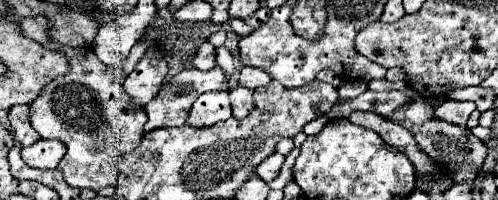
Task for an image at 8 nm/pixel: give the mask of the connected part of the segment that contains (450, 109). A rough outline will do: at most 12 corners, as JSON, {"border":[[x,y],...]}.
{"border":[[443,101],[435,117],[465,125],[475,103]]}

